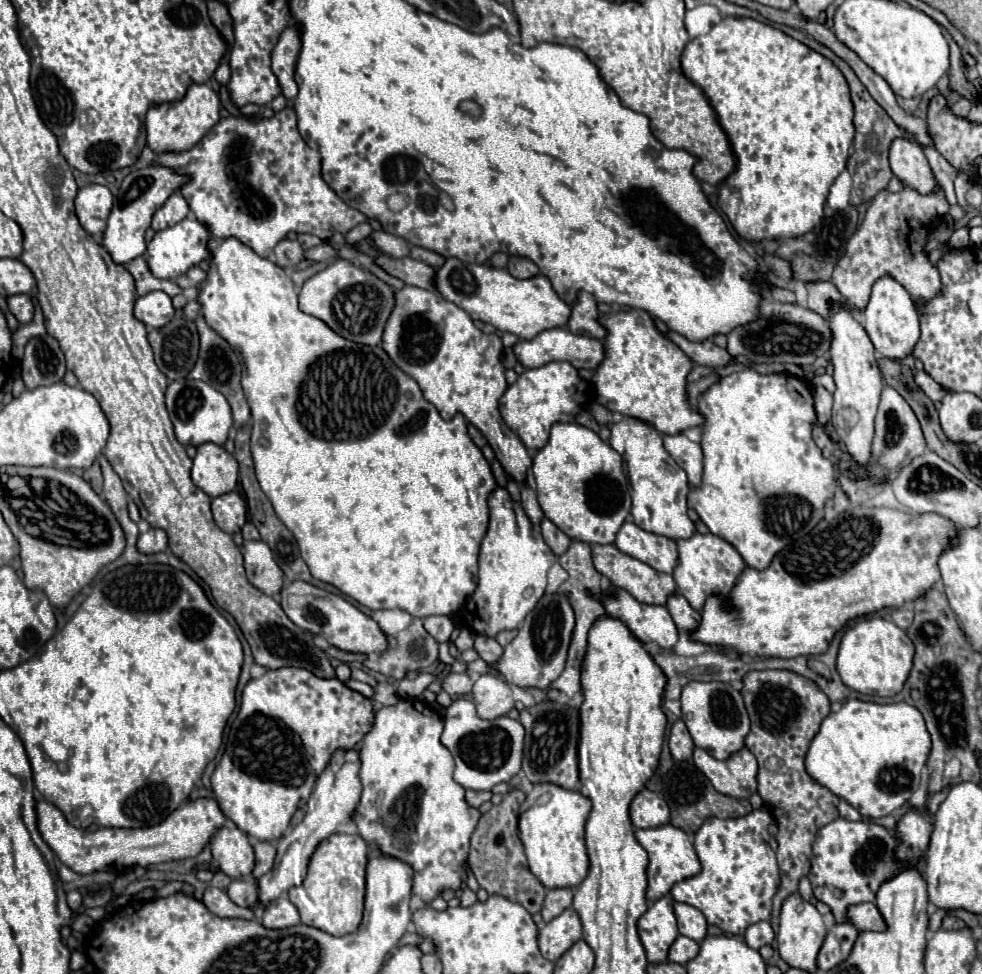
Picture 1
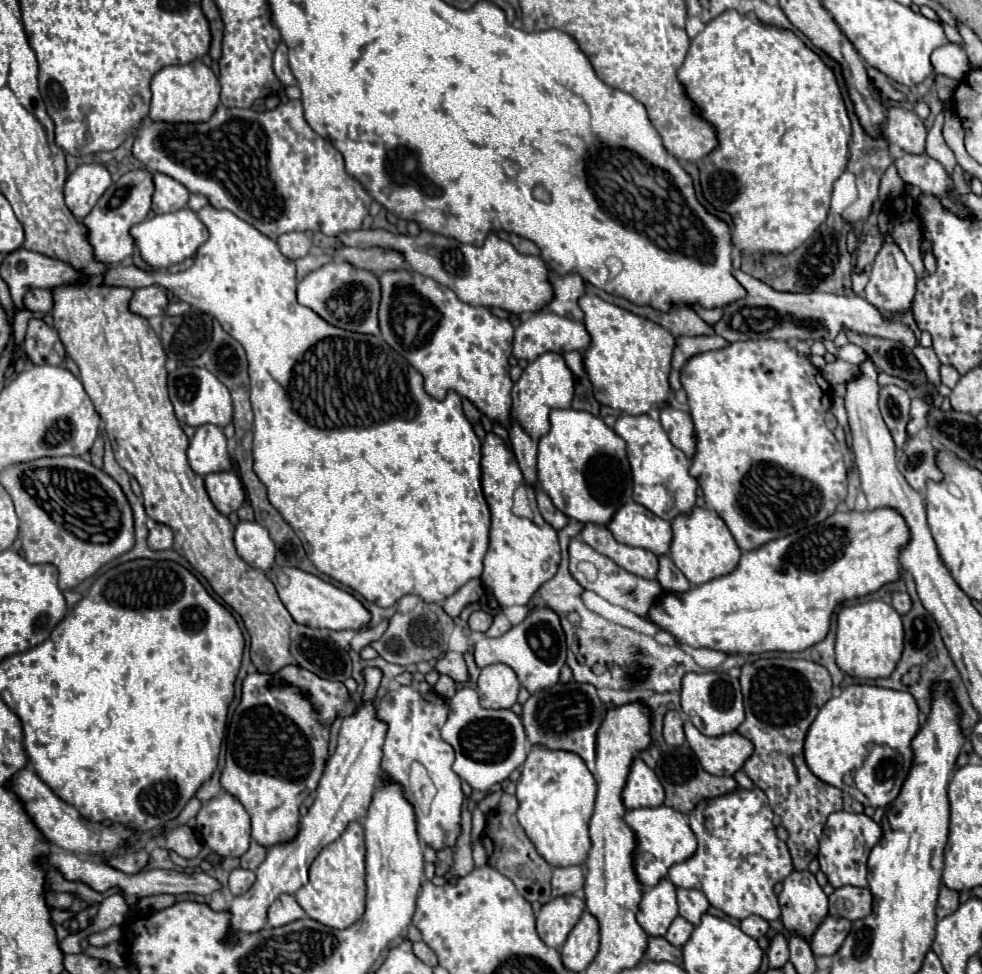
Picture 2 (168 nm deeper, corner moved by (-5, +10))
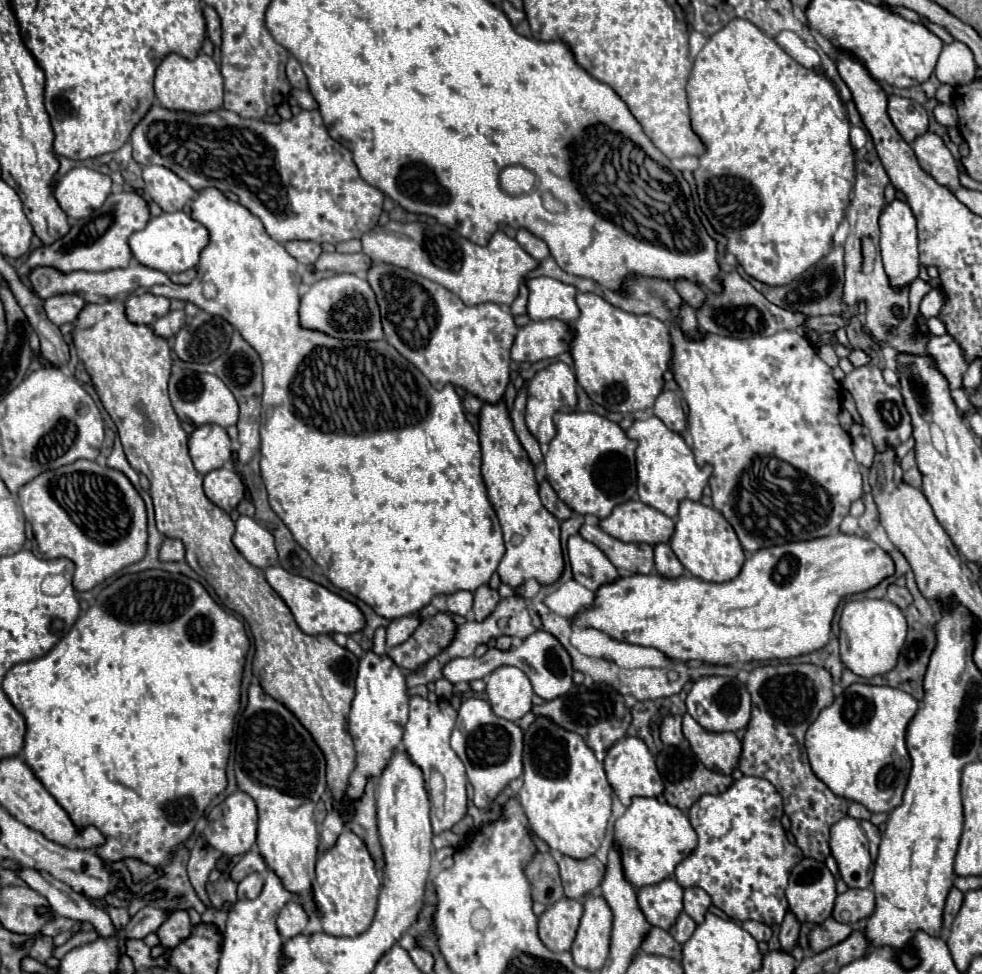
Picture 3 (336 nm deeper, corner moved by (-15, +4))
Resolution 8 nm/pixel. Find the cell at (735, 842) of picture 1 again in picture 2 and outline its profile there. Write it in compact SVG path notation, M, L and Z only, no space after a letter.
M761 789L735 793L701 801L689 815L689 825L697 837L697 853L669 869L669 879L675 887L699 889L709 903L733 919L759 915L767 921L779 919L781 909L775 895L775 885L791 875L791 855L775 833L771 823L773 811L767 795Z

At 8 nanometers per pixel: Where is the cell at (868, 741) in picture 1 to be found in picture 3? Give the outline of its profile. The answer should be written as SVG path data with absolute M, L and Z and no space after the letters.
M867 683L849 685L807 729L805 749L813 773L839 797L865 805L871 813L889 813L901 799L911 771L905 729L919 703L905 691Z

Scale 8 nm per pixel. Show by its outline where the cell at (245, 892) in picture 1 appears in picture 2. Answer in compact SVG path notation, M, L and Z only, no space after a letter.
M235 869L229 875L229 891L231 895L243 895L255 883L255 873L249 869Z

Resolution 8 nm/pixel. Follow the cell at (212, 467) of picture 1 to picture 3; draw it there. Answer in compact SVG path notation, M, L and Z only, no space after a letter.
M201 425L189 435L189 455L195 469L205 475L213 469L223 467L231 459L231 441L223 427Z

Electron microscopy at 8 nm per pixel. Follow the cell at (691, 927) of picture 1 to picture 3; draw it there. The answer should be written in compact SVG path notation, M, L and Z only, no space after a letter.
M699 887L685 889L685 893L683 893L683 911L685 911L695 923L703 921L709 905L711 905L711 897L709 897L703 889L699 889Z

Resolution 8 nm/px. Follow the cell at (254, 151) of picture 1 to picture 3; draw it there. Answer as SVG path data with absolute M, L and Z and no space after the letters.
M155 101L147 115L133 129L131 145L133 159L139 165L163 165L185 179L193 189L217 187L223 193L231 191L239 195L239 203L257 215L263 221L267 233L279 243L307 239L335 245L341 241L359 239L363 233L367 233L367 229L377 225L383 211L383 193L361 179L351 151L329 137L317 109L301 111L293 119L273 125L257 119L243 119L227 109L209 113L169 111L161 107L159 101Z

